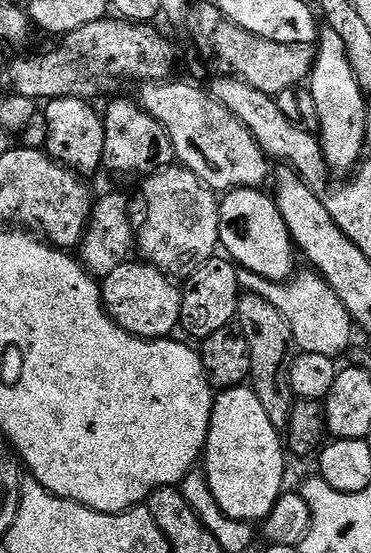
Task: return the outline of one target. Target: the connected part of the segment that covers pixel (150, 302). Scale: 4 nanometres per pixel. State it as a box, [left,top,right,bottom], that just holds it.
[102,259,182,341]

